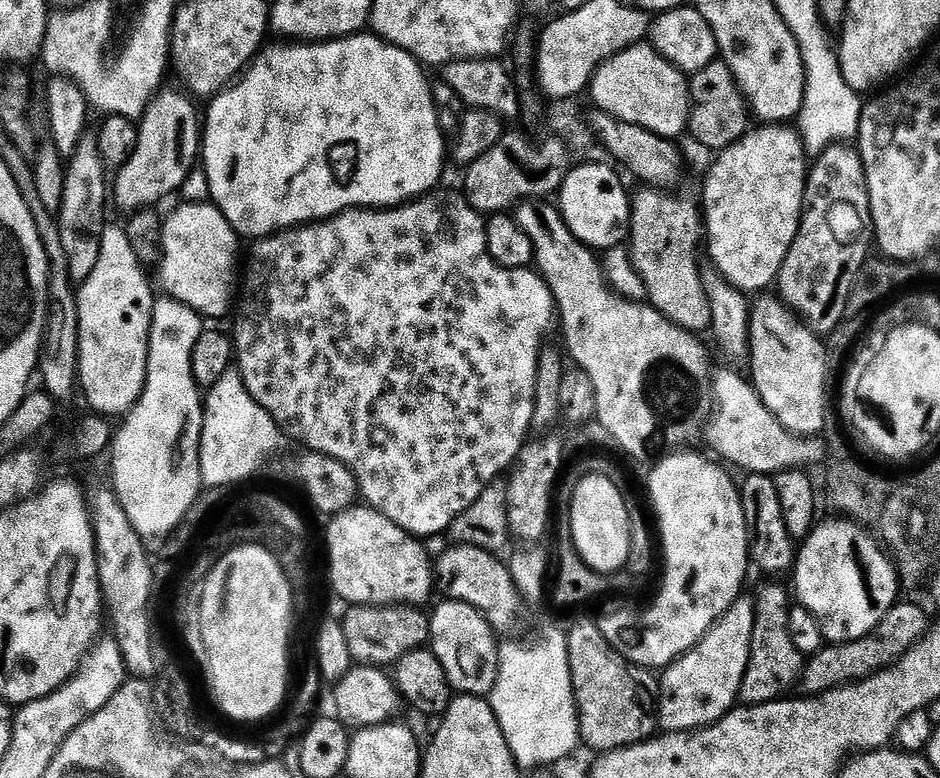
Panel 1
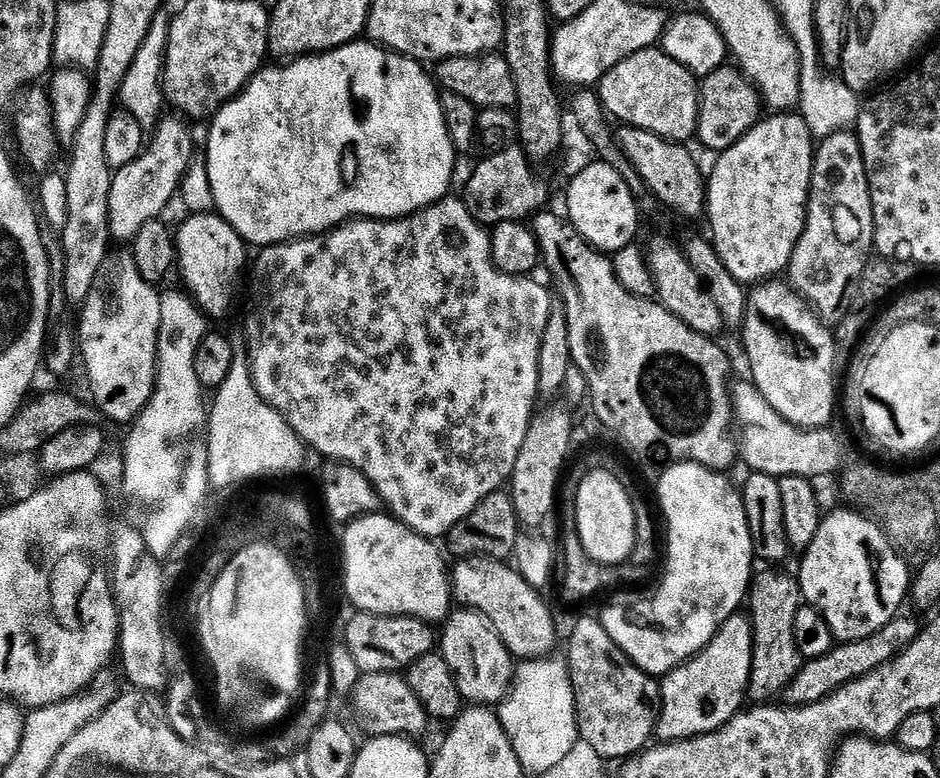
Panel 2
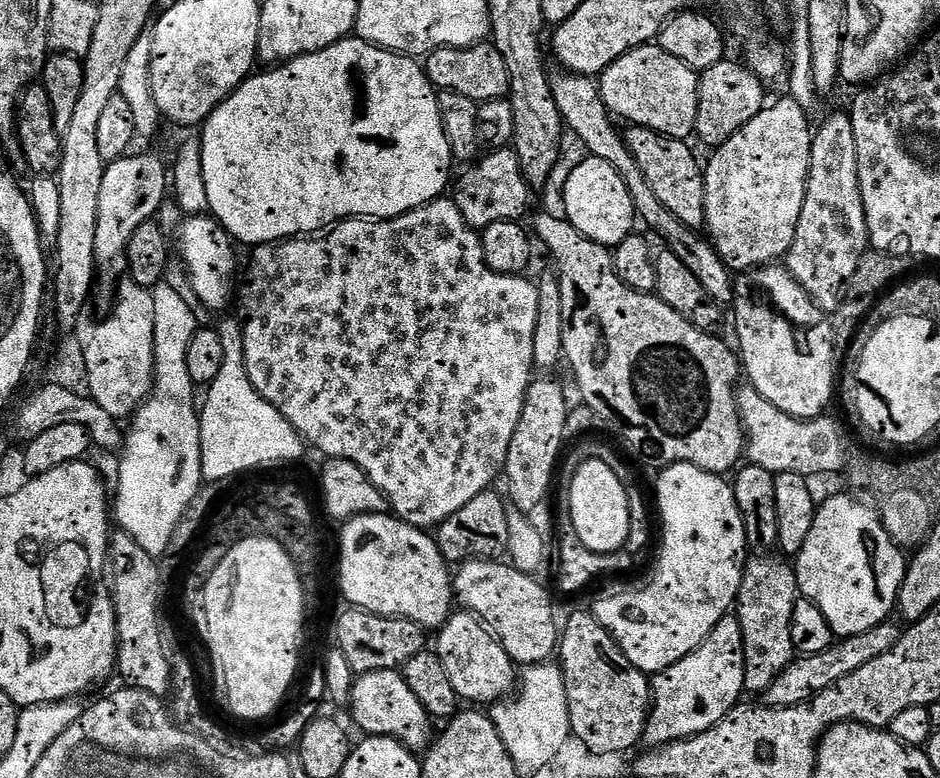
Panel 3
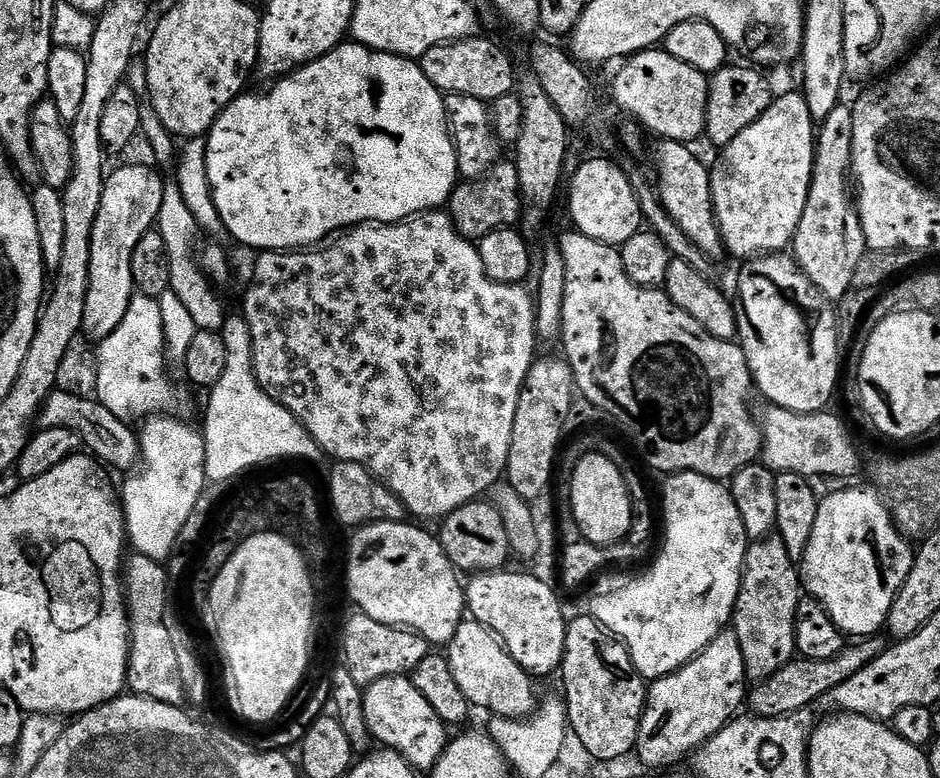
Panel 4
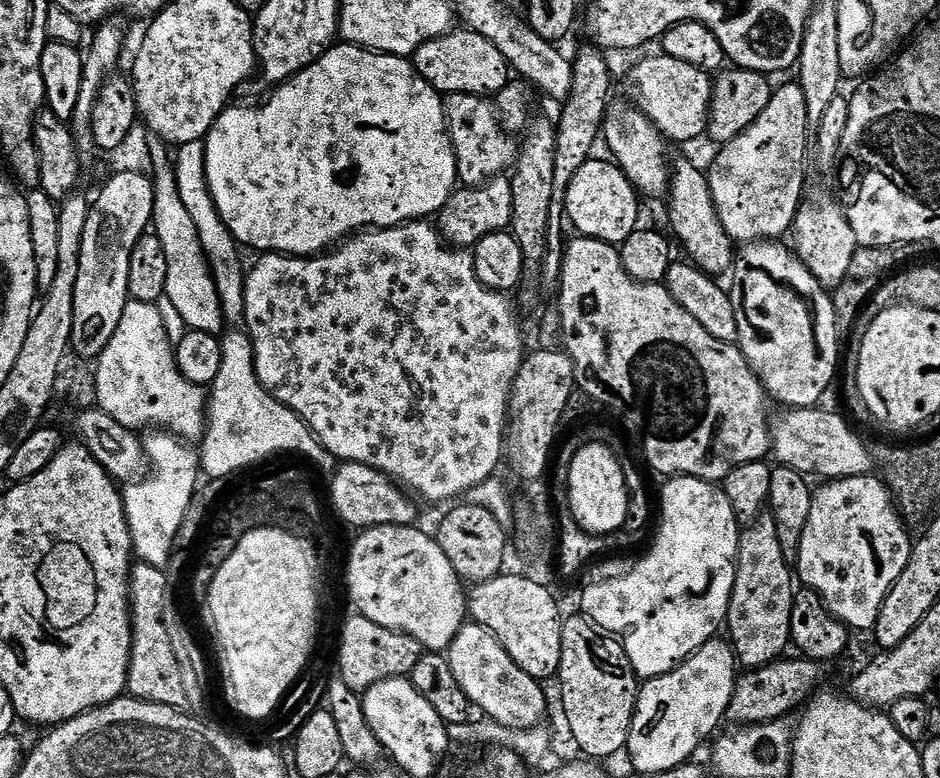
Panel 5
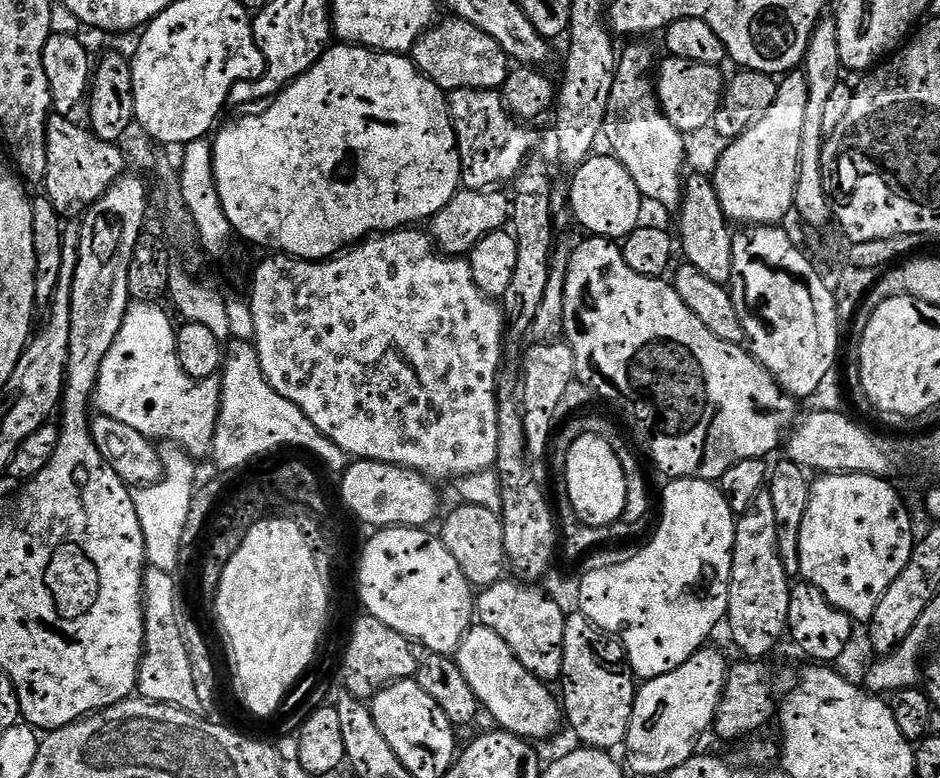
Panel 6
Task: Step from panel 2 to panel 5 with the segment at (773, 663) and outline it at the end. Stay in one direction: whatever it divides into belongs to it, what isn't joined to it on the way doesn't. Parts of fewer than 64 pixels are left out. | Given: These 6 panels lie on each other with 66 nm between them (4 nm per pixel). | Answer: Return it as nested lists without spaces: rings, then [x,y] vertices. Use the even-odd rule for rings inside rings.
[[[762,514],[741,531],[736,581],[726,621],[726,632],[728,628],[727,635],[737,661],[745,669],[765,668],[772,661],[781,659],[787,653],[784,651],[790,648],[794,603],[792,580],[794,584],[794,572],[784,557],[782,542],[778,542],[774,518],[771,514]]]

